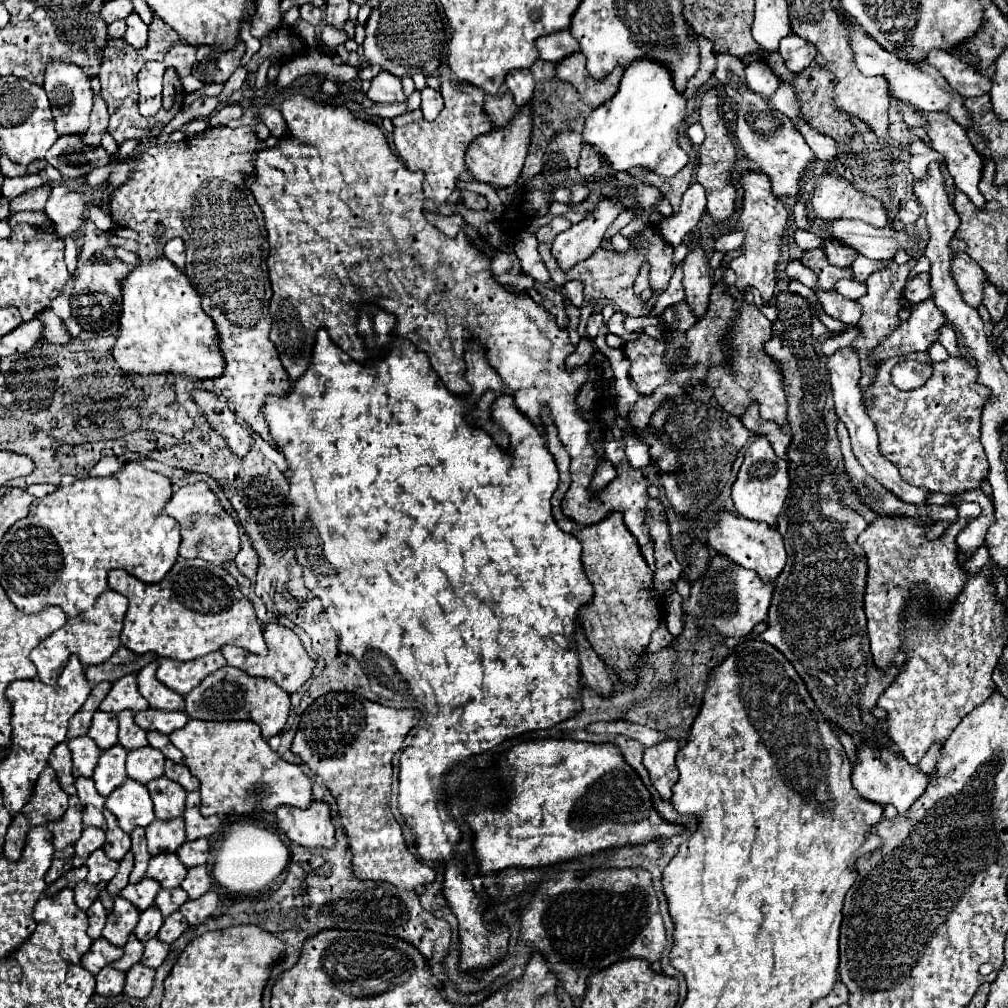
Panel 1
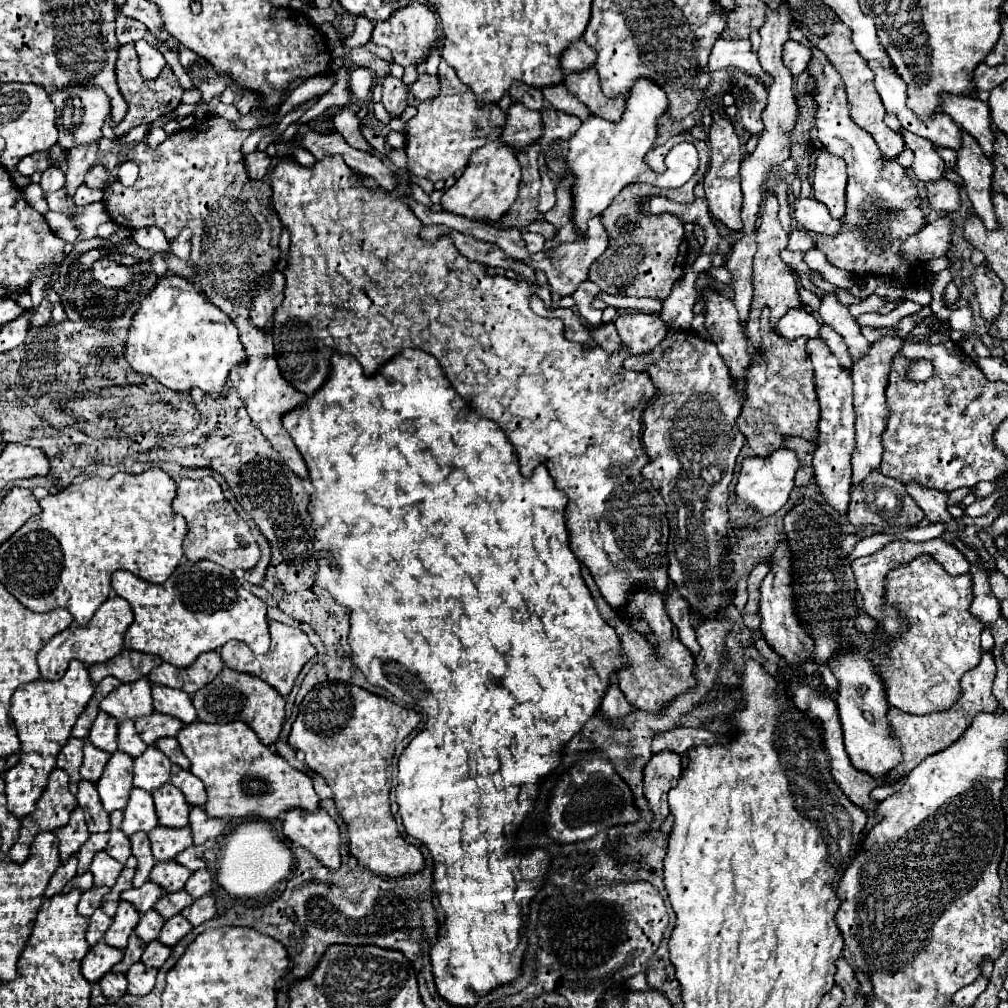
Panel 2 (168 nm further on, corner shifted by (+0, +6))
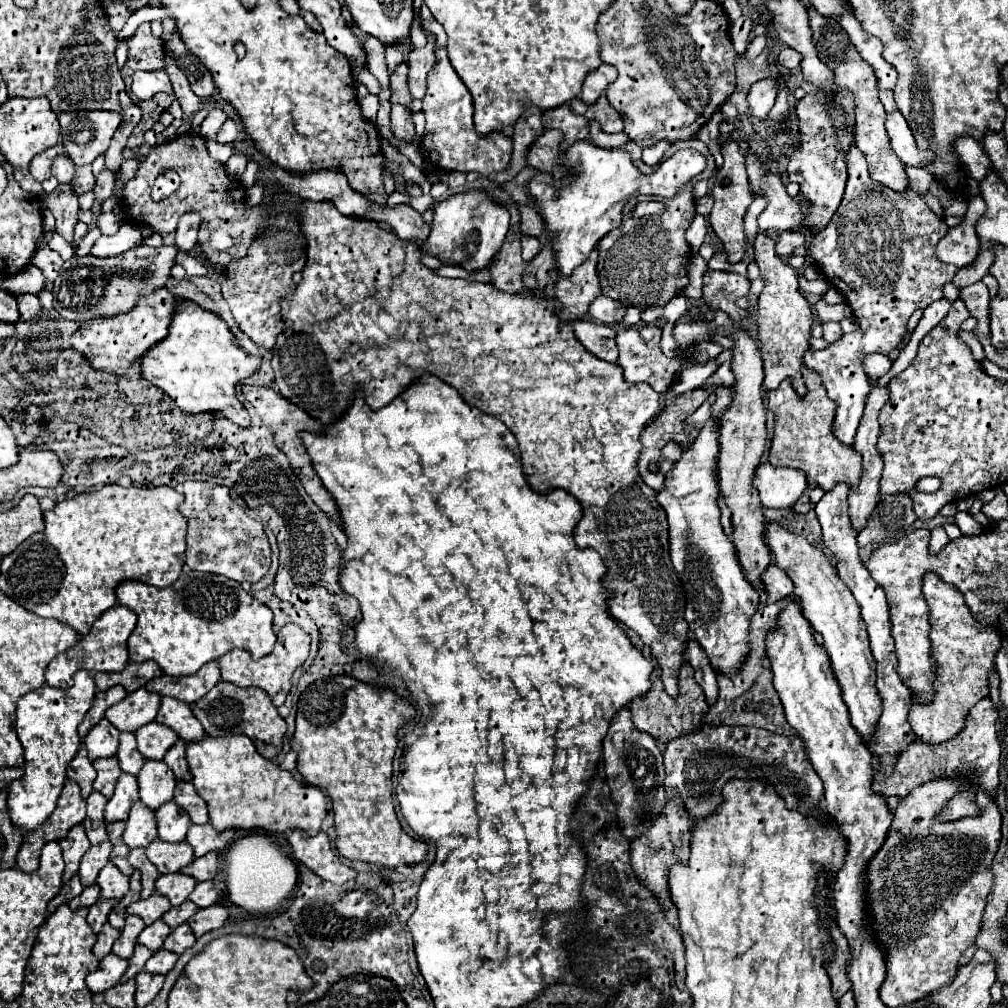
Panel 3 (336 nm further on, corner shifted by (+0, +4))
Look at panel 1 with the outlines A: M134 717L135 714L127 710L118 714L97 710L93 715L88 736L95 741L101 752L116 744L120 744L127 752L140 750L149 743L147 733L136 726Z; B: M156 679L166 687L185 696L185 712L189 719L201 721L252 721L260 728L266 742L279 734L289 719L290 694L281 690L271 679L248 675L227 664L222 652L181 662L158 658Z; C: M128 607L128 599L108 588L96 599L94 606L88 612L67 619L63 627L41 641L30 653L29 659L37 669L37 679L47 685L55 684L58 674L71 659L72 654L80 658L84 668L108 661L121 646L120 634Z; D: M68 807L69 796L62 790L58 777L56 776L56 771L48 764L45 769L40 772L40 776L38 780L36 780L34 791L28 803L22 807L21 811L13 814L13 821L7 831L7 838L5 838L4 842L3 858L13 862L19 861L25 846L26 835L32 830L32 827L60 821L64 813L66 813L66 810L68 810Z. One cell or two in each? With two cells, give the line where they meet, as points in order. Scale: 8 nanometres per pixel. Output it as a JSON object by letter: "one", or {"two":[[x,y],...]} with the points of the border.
{"A":{"two":[[117,714],[118,729],[118,743]]},"B":{"two":[[227,664],[211,672],[198,686],[192,688],[184,695]]},"C":"one","D":"one"}

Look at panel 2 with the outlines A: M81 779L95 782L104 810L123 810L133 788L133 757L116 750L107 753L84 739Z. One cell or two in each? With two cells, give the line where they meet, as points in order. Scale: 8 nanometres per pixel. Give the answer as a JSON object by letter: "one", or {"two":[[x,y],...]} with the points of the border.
{"A":{"two":[[111,753],[103,766],[97,782]]}}

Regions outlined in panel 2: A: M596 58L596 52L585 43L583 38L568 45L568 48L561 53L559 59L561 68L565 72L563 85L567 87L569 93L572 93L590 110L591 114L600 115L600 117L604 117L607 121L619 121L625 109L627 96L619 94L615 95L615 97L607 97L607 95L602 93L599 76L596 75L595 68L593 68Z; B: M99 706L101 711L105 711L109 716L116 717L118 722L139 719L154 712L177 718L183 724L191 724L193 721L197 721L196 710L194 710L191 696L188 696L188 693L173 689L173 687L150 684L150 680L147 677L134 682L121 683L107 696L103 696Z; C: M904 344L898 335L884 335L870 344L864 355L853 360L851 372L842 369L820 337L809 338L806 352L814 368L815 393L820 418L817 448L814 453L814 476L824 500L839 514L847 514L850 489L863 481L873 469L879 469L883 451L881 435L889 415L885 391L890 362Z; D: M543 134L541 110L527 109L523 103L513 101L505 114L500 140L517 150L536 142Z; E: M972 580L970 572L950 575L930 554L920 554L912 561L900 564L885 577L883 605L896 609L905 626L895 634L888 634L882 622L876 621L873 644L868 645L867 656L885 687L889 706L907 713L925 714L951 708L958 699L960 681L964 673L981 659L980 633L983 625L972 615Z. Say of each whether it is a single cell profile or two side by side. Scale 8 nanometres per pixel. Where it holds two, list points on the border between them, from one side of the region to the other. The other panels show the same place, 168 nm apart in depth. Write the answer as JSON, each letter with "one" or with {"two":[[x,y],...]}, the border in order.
{"A":{"two":[[592,68],[589,67],[565,74]]},"B":{"two":[[151,684],[150,693],[152,706],[155,711]]},"C":{"two":[[851,372],[854,414],[854,446],[850,456],[852,483]]},"D":"one","E":"one"}

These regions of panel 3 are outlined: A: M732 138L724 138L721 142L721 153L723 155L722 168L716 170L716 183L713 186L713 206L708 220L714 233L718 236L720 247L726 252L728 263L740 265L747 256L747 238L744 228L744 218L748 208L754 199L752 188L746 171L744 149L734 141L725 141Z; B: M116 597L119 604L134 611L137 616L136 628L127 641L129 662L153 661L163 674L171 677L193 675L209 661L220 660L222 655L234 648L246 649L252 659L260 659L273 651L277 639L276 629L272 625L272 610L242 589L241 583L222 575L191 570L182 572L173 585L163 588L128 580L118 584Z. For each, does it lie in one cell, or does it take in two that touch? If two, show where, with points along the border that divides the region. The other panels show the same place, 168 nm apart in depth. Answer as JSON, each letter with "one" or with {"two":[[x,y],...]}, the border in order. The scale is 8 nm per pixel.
{"A":"one","B":"one"}

